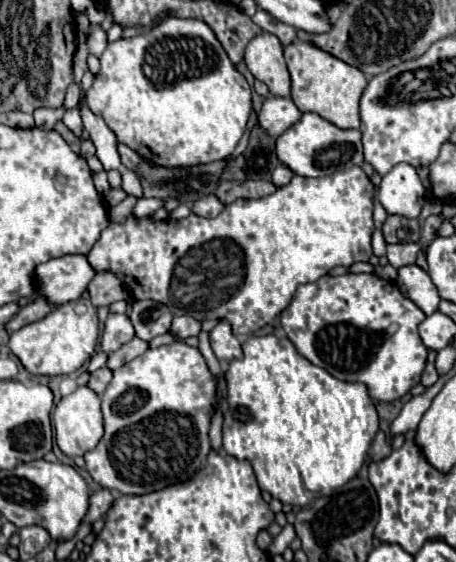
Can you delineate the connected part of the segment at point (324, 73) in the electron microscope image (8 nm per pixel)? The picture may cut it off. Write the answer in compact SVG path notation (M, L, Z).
M302 41L292 43L284 49L286 65L292 79L292 101L294 105L306 113L318 113L322 119L334 123L340 129L360 129L360 115L358 115L358 101L366 87L366 75L320 49L314 45L306 45Z

